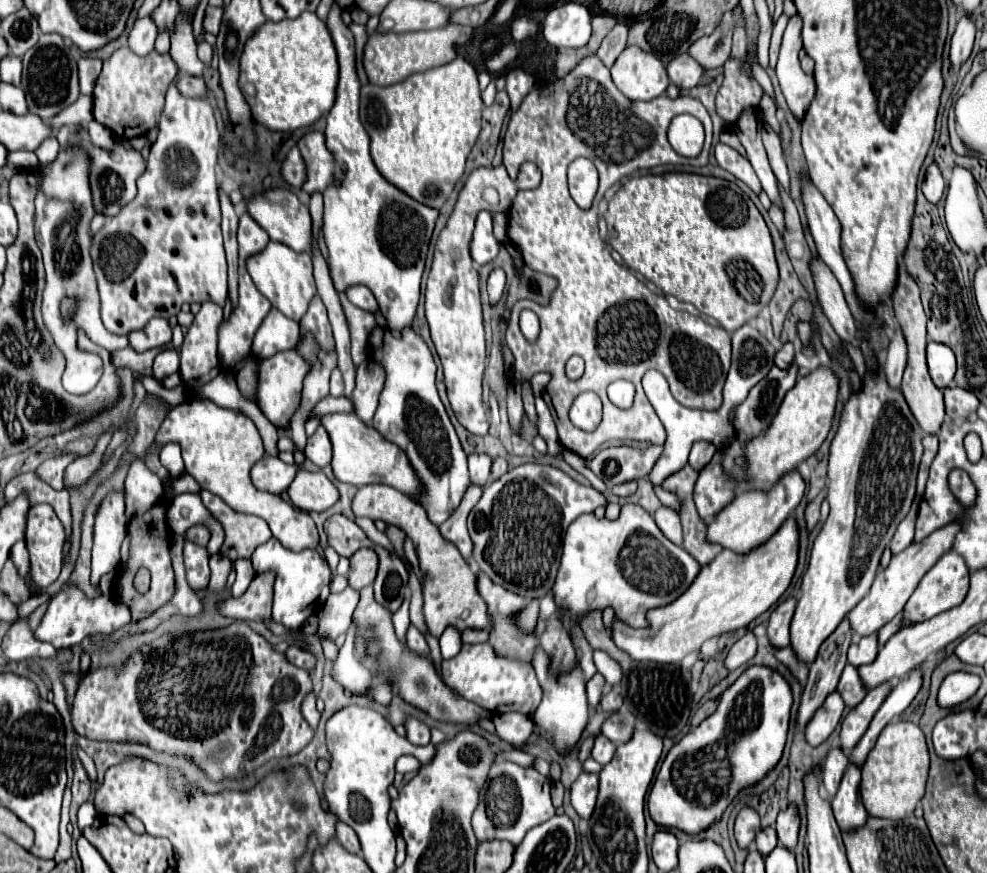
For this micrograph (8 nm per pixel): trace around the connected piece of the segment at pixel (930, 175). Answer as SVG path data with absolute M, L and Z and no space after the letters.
M933 163L927 167L927 173L925 173L925 181L923 181L923 195L931 201L931 203L937 203L941 197L943 197L943 191L945 191L945 179L939 171L939 167Z

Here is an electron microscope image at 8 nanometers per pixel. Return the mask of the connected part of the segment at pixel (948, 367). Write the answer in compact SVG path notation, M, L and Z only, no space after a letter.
M929 343L927 345L927 365L933 383L939 389L945 389L953 383L957 363L955 363L955 353L943 345L943 343Z

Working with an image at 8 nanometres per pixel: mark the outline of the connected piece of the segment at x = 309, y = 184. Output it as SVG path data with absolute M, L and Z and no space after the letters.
M309 133L299 141L299 149L305 161L309 163L309 177L303 185L303 191L323 193L325 187L331 185L339 177L337 163L325 147L325 137L321 133Z

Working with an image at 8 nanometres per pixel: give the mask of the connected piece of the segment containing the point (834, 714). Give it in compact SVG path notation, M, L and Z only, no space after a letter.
M831 693L825 699L825 705L817 711L817 717L813 717L813 721L809 721L807 729L805 729L805 739L809 745L817 747L823 741L827 741L827 737L837 729L837 725L841 723L845 713L845 703L839 697L839 693Z

